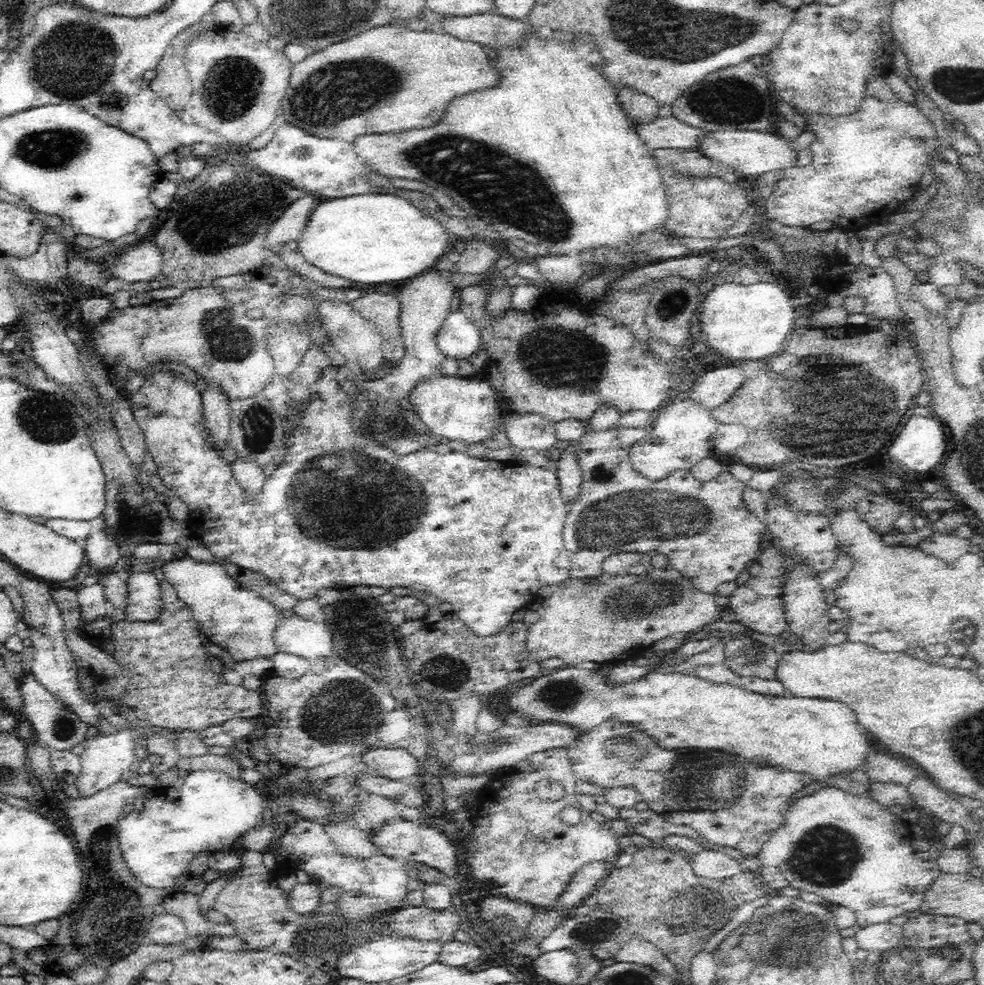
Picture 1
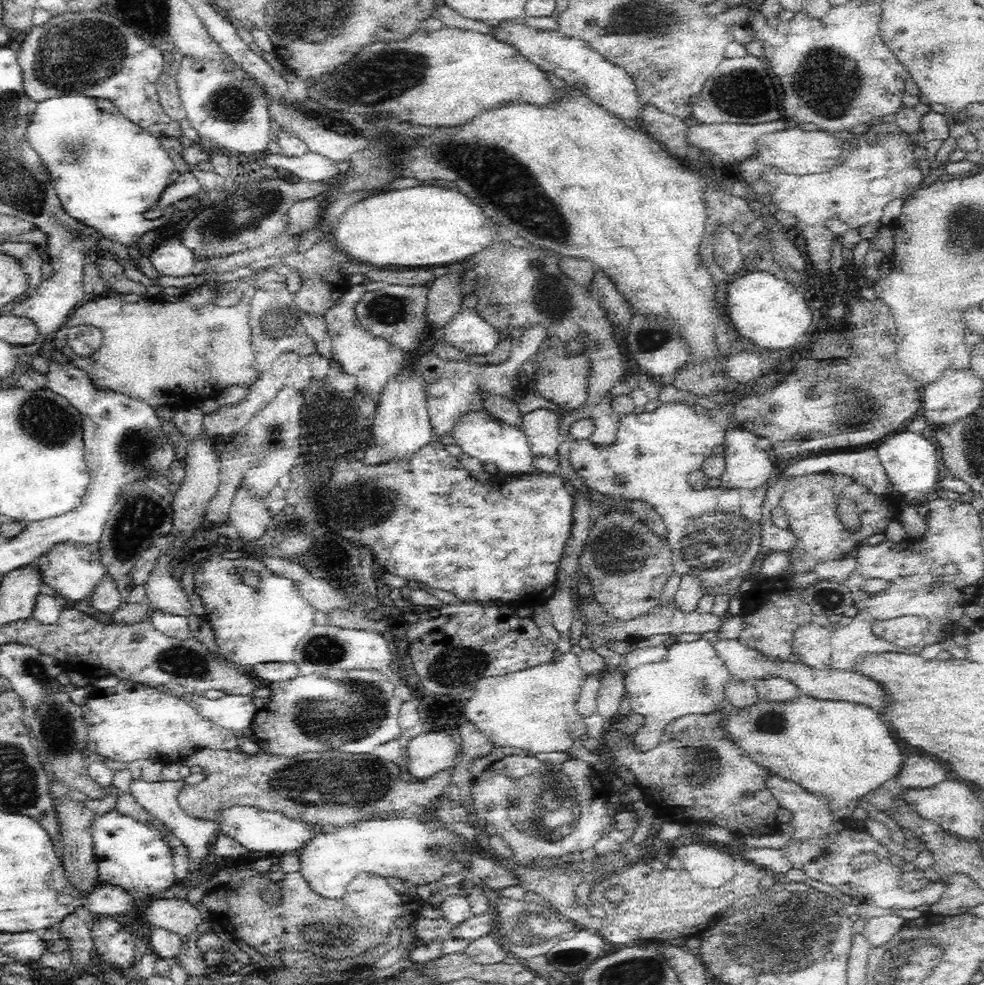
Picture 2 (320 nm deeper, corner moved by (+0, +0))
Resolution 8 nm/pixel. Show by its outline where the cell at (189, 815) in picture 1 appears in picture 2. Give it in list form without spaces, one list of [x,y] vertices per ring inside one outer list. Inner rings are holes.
[[[224,805],[219,808],[213,818],[222,835],[230,836],[234,842],[255,852],[283,852],[291,853],[304,848],[316,832],[306,828],[306,822],[292,820],[284,813],[270,812],[254,808],[252,805]]]

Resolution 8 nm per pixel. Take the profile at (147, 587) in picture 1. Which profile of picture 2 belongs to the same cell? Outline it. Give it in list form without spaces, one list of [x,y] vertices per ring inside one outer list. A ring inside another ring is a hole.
[[[158,564],[148,576],[144,588],[152,611],[160,610],[178,617],[189,617],[193,614],[190,600],[180,582],[173,577],[170,566]]]

